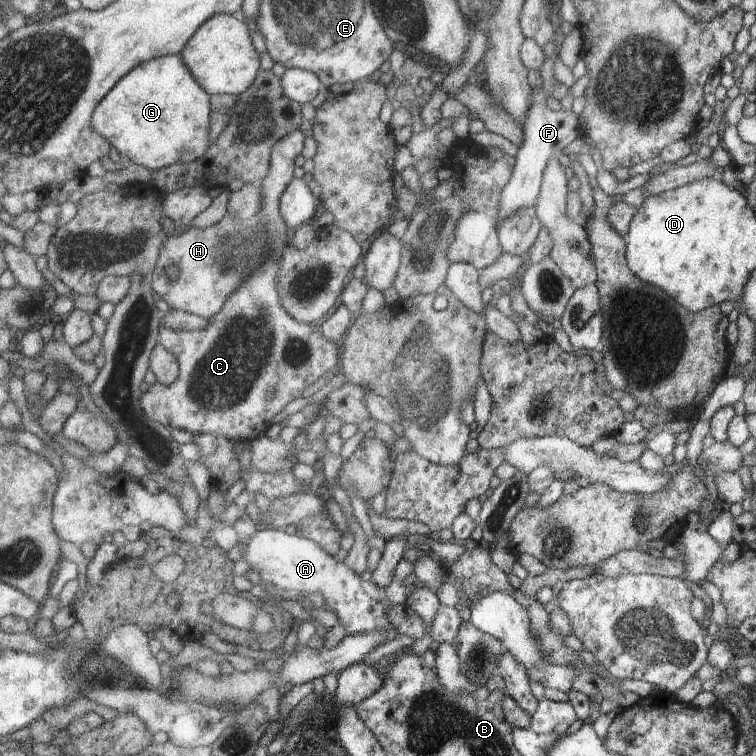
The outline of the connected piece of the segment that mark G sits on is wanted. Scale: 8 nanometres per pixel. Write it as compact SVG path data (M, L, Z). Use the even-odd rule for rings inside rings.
M179 54L159 56L133 68L104 96L91 123L124 161L151 171L199 159L213 143L210 96Z

